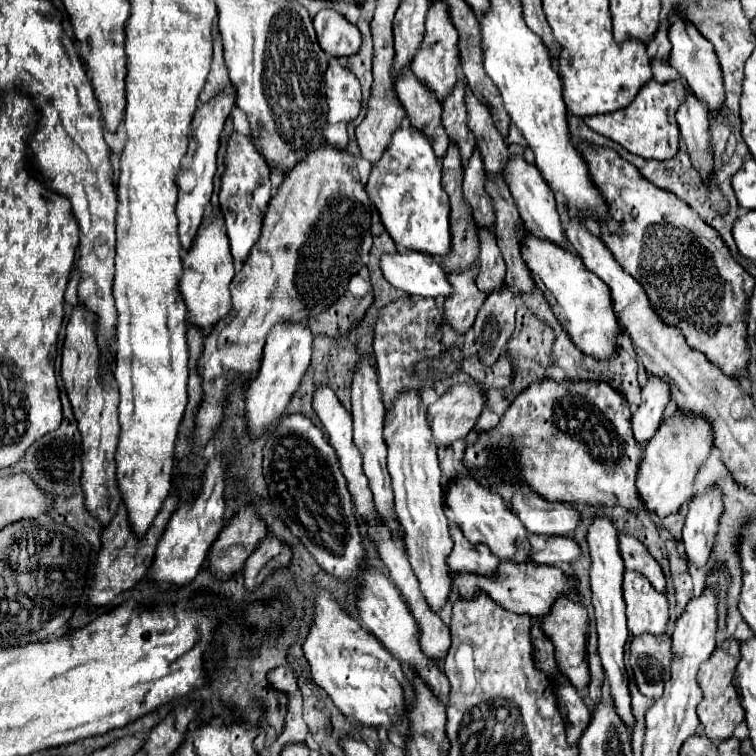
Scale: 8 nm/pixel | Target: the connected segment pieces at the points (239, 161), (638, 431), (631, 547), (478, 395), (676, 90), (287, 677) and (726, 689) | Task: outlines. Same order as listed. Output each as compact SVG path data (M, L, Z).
M233 131L233 135L227 141L223 165L225 165L225 169L221 175L219 205L221 205L223 217L225 217L225 225L227 225L231 253L235 259L245 261L251 247L257 243L257 239L261 235L263 215L265 215L269 199L271 199L271 181L269 181L267 165L263 165L263 159L259 157L249 135Z
M649 375L647 383L643 387L643 401L639 405L639 409L633 413L633 435L639 443L645 443L653 437L653 433L659 429L661 419L663 419L663 411L669 403L669 385L657 377L657 375Z
M619 535L619 551L625 561L625 569L643 573L659 593L667 593L667 581L661 565L647 553L647 549L643 549L643 545L639 545L639 541Z
M453 385L433 405L427 407L427 421L437 435L439 445L451 445L463 439L477 423L483 409L483 387L481 385Z
M651 79L647 85L643 85L643 89L629 107L619 109L615 113L585 117L585 123L593 131L617 141L635 155L665 161L675 157L679 151L679 127L675 121L675 113L689 97L687 89L689 87L683 83L683 79L673 79L667 83L657 83L655 79Z
M275 667L267 673L267 681L273 689L291 695L297 691L297 675L291 667Z
M729 641L727 649L717 645L713 655L699 669L697 681L699 681L699 687L703 689L703 701L697 707L697 715L699 715L699 721L705 725L705 735L709 739L731 737L735 727L745 719L745 711L741 707L737 689L733 685L737 663L739 663L739 641Z

